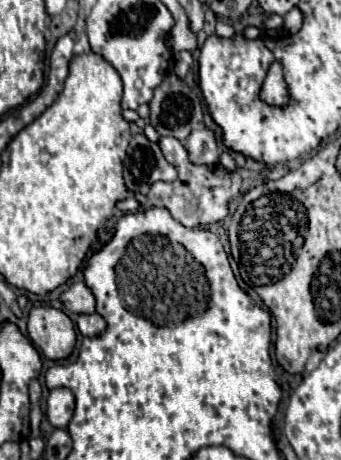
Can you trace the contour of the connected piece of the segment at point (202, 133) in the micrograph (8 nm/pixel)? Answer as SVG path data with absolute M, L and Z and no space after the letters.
M210 128L192 132L192 136L186 140L186 148L196 164L216 164L220 158L216 136Z

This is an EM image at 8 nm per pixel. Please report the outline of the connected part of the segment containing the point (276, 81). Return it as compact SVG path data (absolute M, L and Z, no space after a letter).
M274 62L266 74L266 80L260 88L260 98L272 106L288 104L288 86L282 76L282 64Z

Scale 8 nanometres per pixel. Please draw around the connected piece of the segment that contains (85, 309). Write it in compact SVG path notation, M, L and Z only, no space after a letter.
M84 282L70 284L70 288L60 296L60 300L62 300L64 308L74 314L94 314L96 312L94 310L96 298Z

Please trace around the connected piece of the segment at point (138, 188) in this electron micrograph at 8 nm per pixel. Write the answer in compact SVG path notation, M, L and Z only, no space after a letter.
M144 134L130 140L128 156L124 160L124 182L130 192L148 194L152 182L174 182L176 168L164 158L158 142L150 142Z

